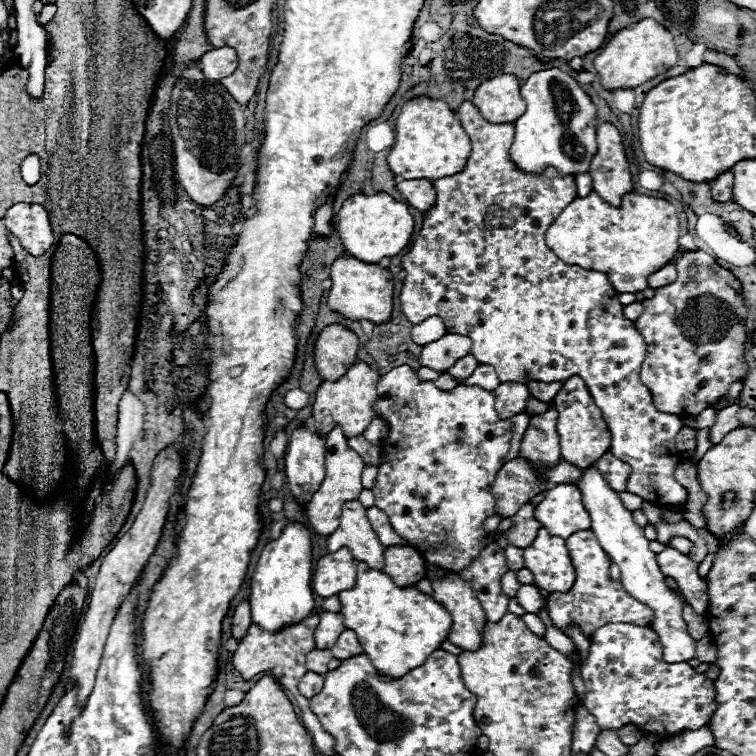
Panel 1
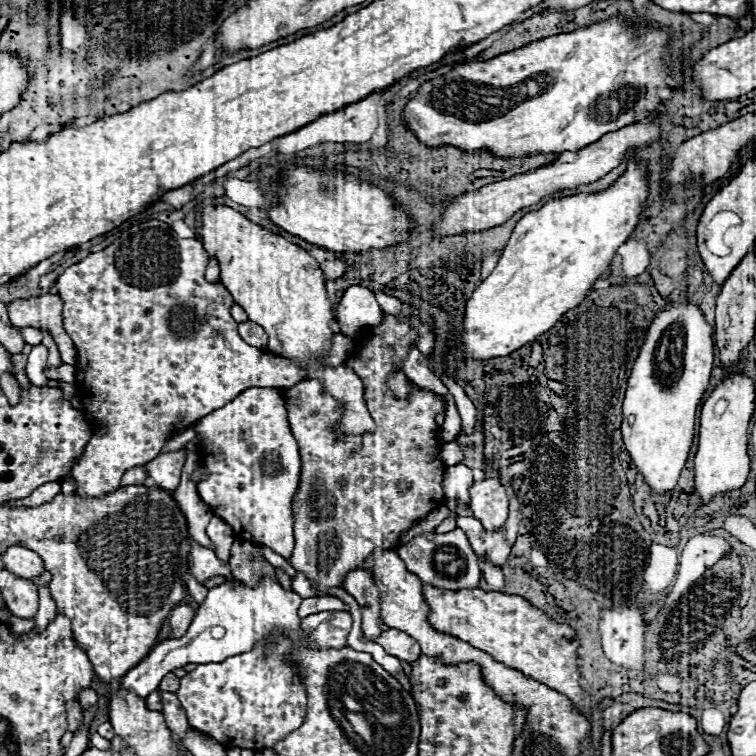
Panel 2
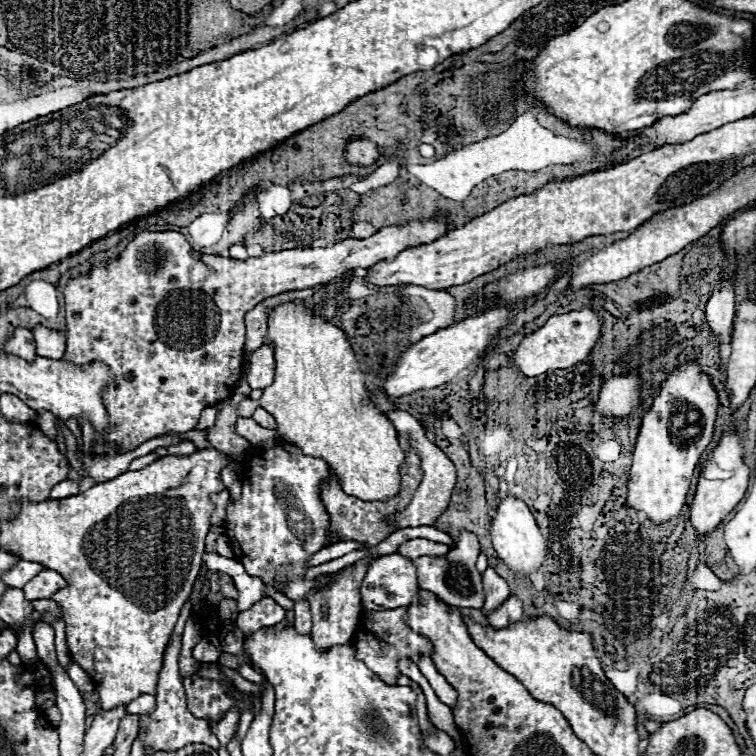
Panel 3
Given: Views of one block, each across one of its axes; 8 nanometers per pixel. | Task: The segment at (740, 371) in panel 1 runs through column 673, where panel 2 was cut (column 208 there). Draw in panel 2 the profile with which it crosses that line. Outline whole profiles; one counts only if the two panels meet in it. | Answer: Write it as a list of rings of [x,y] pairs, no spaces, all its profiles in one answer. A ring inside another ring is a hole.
[[[148,220],[144,224],[132,226],[130,230],[122,232],[122,236],[116,238],[104,250],[92,252],[84,260],[80,260],[78,264],[72,264],[54,282],[52,288],[56,288],[58,296],[64,302],[64,306],[62,306],[62,326],[66,330],[66,334],[72,338],[74,346],[76,346],[76,352],[78,352],[76,388],[78,388],[78,394],[82,396],[82,402],[84,402],[84,416],[88,418],[88,422],[92,426],[106,426],[108,428],[108,432],[104,436],[94,434],[90,438],[90,442],[86,444],[86,450],[84,450],[80,462],[76,466],[72,466],[72,478],[76,480],[78,496],[94,496],[94,498],[98,498],[98,496],[106,496],[106,492],[114,492],[114,488],[120,488],[120,478],[122,478],[122,474],[128,468],[144,466],[150,460],[154,460],[160,454],[160,448],[166,444],[166,440],[172,434],[180,432],[180,430],[186,430],[194,422],[198,422],[202,416],[206,416],[206,414],[210,414],[210,412],[214,412],[218,408],[224,408],[240,392],[244,392],[248,388],[290,388],[290,386],[298,384],[300,380],[304,380],[306,370],[300,368],[294,360],[276,356],[270,350],[258,350],[254,346],[248,346],[238,336],[238,332],[236,332],[238,324],[234,322],[234,318],[230,318],[230,308],[234,304],[234,298],[220,282],[218,284],[210,284],[210,282],[204,280],[206,266],[208,266],[208,254],[204,252],[202,244],[198,240],[194,240],[194,238],[178,238],[178,234],[166,222]]]

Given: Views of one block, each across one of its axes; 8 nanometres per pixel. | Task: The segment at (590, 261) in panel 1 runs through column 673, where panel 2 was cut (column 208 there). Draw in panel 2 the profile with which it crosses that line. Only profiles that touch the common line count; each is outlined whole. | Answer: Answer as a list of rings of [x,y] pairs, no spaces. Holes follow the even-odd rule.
[[[204,206],[196,224],[196,238],[202,240],[206,254],[218,260],[222,284],[230,290],[236,304],[244,308],[248,318],[268,332],[268,350],[306,368],[308,374],[304,378],[324,380],[324,392],[332,394],[346,406],[338,422],[340,432],[364,434],[374,430],[374,420],[370,418],[362,398],[362,380],[344,364],[338,368],[320,368],[318,364],[318,358],[328,352],[330,338],[334,334],[328,328],[332,304],[326,294],[324,274],[318,262],[300,246],[290,244],[282,236],[250,222],[228,206]]]

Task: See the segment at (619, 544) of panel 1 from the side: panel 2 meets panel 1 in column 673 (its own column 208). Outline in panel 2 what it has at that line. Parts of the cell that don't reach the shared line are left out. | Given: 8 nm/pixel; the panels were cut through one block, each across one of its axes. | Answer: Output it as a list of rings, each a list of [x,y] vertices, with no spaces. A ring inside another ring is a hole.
[[[264,576],[260,578],[256,588],[246,586],[244,582],[232,578],[208,590],[208,596],[198,606],[196,616],[186,630],[186,634],[178,640],[164,640],[154,646],[154,650],[140,660],[126,676],[120,680],[124,688],[134,690],[138,696],[146,698],[150,692],[158,690],[160,680],[172,672],[174,668],[186,664],[208,664],[208,662],[222,662],[228,656],[248,652],[258,640],[270,638],[274,626],[280,632],[286,632],[292,642],[302,640],[300,636],[300,616],[298,606],[302,598],[294,592],[284,590],[276,580]]]

